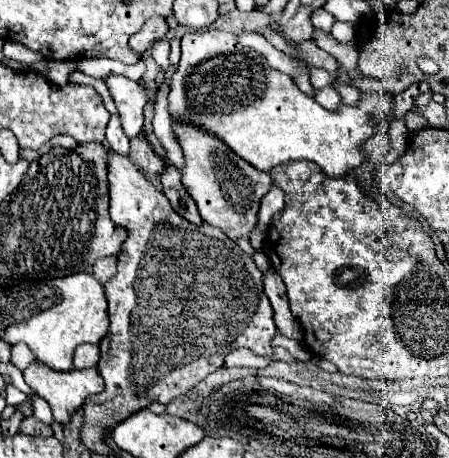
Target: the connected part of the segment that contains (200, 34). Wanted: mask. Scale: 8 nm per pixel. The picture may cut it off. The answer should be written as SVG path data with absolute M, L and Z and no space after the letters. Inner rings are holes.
M198 30L186 34L182 38L182 58L172 76L170 88L168 108L172 120L188 120L204 130L212 130L212 134L224 138L224 142L228 142L236 154L264 172L270 172L274 166L286 162L310 160L316 162L328 176L344 176L366 160L366 152L362 150L366 140L382 130L388 130L394 108L394 96L386 90L376 90L364 92L362 98L352 106L338 104L336 110L326 110L316 102L314 96L304 94L288 74L270 68L262 54L238 44L236 36L228 30ZM372 114L382 114L384 124L376 126L370 118Z

